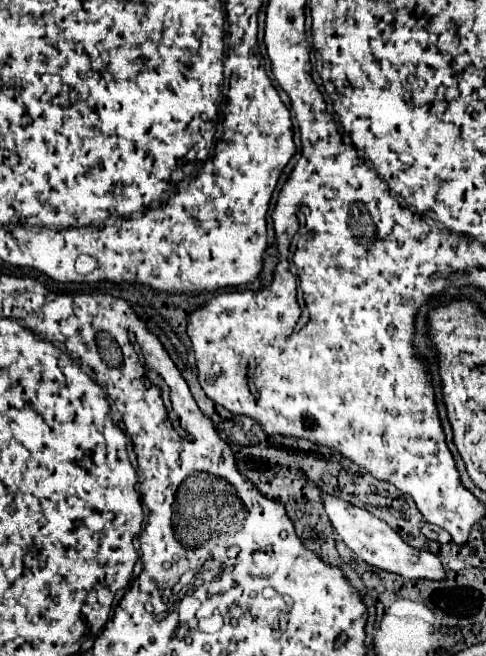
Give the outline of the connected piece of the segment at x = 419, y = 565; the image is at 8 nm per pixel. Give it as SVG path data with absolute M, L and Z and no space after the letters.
M322 495L322 505L330 517L332 527L340 535L340 539L346 543L348 549L352 549L360 559L364 559L368 565L374 565L378 569L398 573L406 579L444 579L444 569L442 563L436 555L430 551L418 551L402 541L402 537L382 519L374 517L366 509L360 509L348 501L342 501L336 495Z

